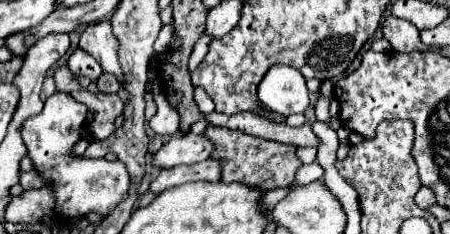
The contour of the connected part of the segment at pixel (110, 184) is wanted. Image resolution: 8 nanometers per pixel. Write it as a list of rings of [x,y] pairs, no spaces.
[[[55,92],[45,100],[41,114],[27,118],[21,124],[21,138],[27,146],[27,156],[31,158],[35,172],[39,172],[47,186],[53,186],[54,212],[58,218],[83,218],[89,212],[107,216],[127,196],[129,190],[129,172],[121,160],[109,162],[105,158],[71,156],[71,146],[81,140],[81,128],[71,128],[71,124],[85,124],[85,116],[85,104],[77,102],[69,94]]]

